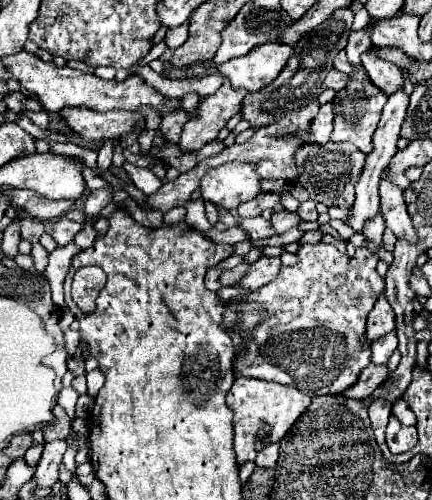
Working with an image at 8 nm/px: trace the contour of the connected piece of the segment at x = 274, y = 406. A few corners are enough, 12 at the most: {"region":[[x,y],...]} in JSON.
{"region":[[235,378],[237,462],[279,442],[311,404],[293,386]]}

